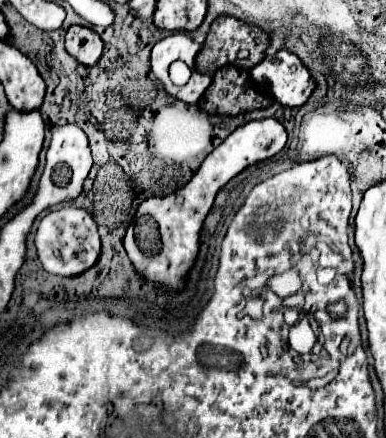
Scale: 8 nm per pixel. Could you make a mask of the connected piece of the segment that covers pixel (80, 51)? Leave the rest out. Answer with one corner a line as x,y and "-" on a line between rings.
71,25
65,35
65,47
69,55
73,55
79,63
83,63
85,67
91,67
101,57
103,41
91,27

